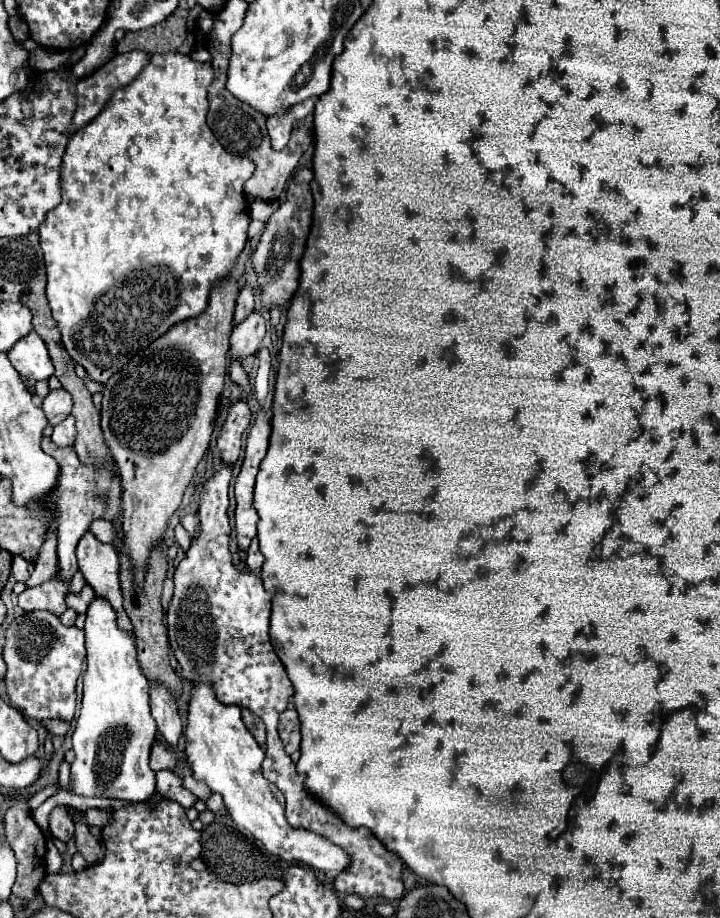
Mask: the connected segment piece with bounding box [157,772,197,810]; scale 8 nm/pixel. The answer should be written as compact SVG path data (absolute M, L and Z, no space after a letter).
M157 772L157 794L167 800L179 802L185 810L193 808L197 802L197 796L183 788L183 782L175 772Z

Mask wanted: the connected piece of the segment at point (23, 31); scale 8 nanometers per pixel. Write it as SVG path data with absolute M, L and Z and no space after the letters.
M9 18L9 30L13 34L13 38L17 42L23 42L29 38L29 30L27 30L27 24L21 20L21 18Z

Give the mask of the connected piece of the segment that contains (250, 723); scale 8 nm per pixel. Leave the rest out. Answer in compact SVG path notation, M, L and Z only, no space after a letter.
M243 710L243 722L247 726L247 730L253 734L253 738L257 740L259 746L265 744L265 724L261 718L253 716L249 710Z

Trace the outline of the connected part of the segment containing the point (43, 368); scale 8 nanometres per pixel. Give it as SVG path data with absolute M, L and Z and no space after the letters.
M35 332L21 338L7 352L7 356L9 356L13 368L19 372L21 378L47 380L53 376L53 364L49 360L47 346Z

